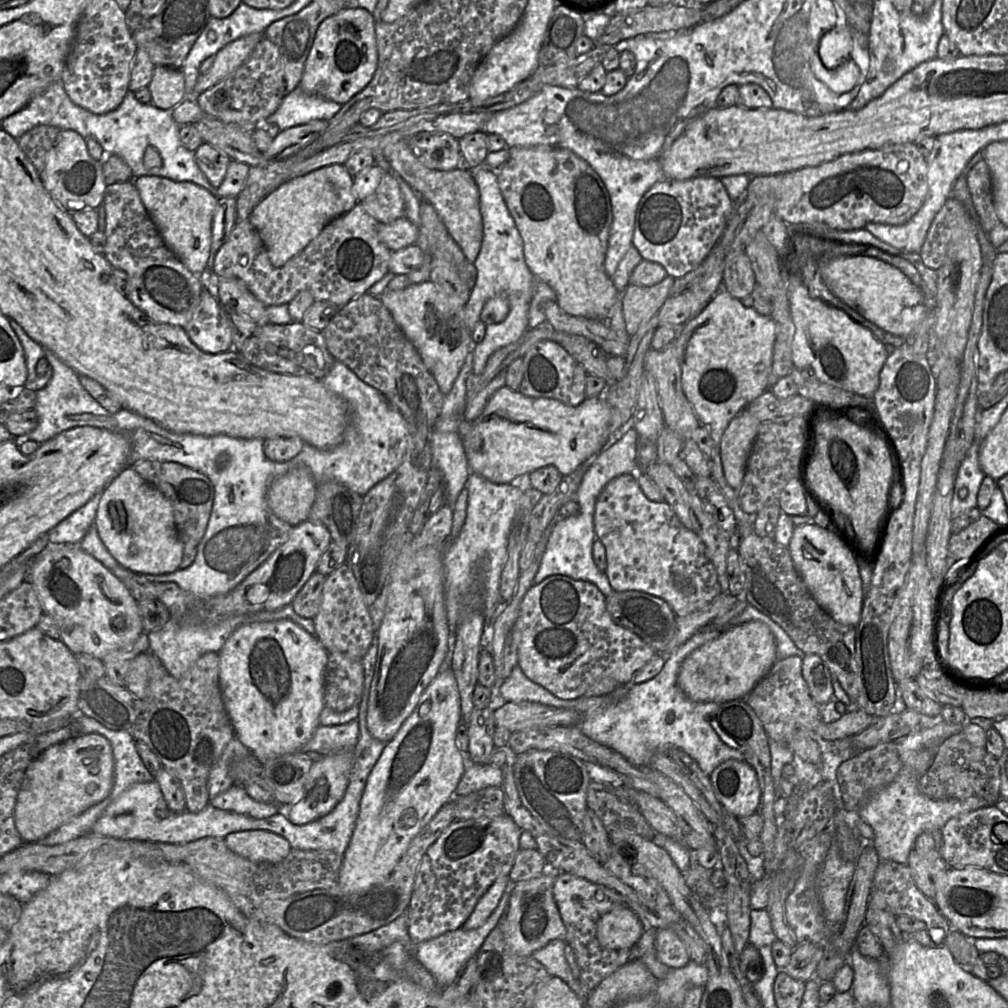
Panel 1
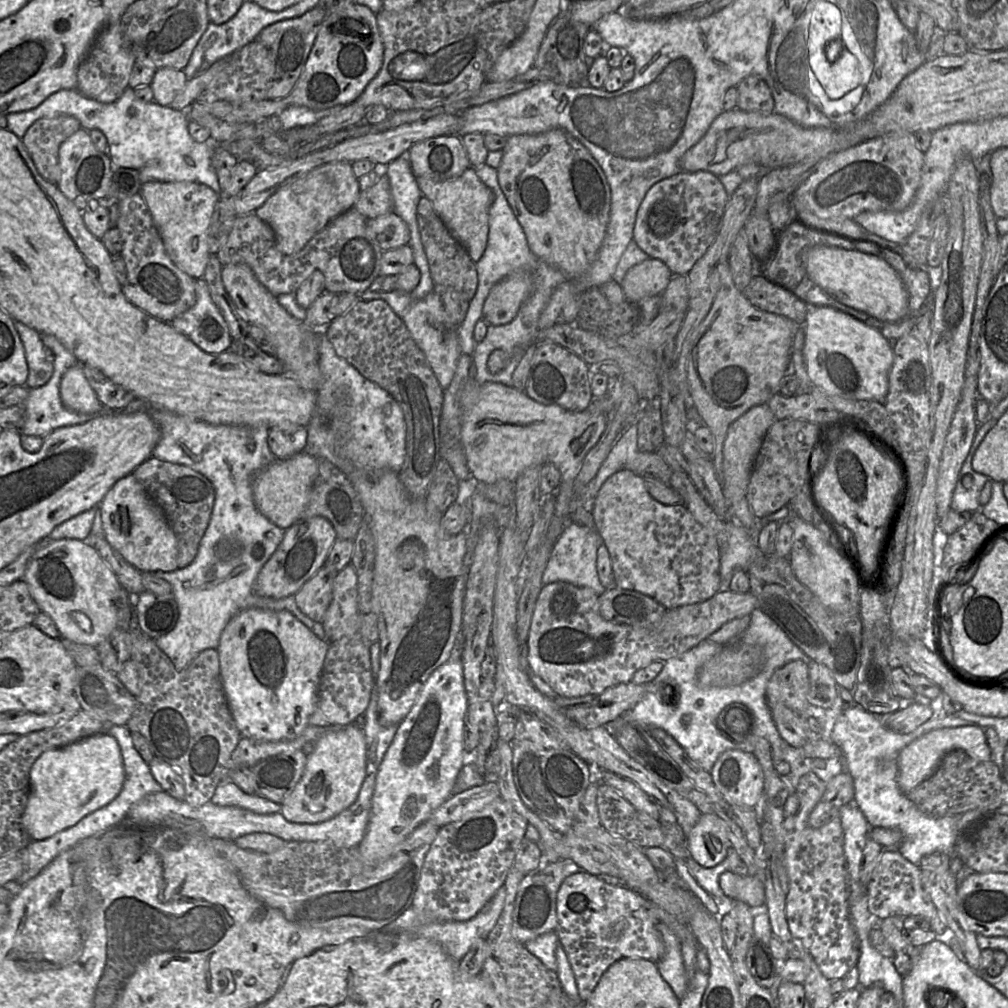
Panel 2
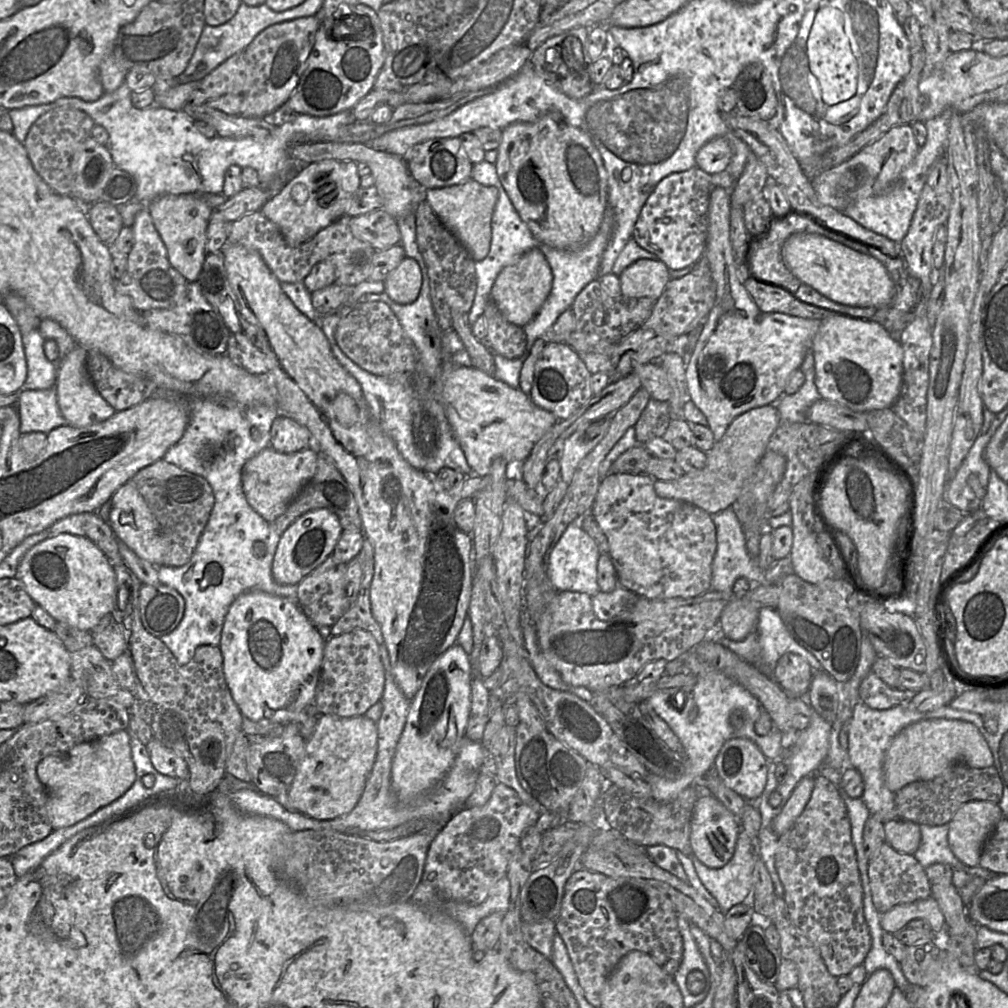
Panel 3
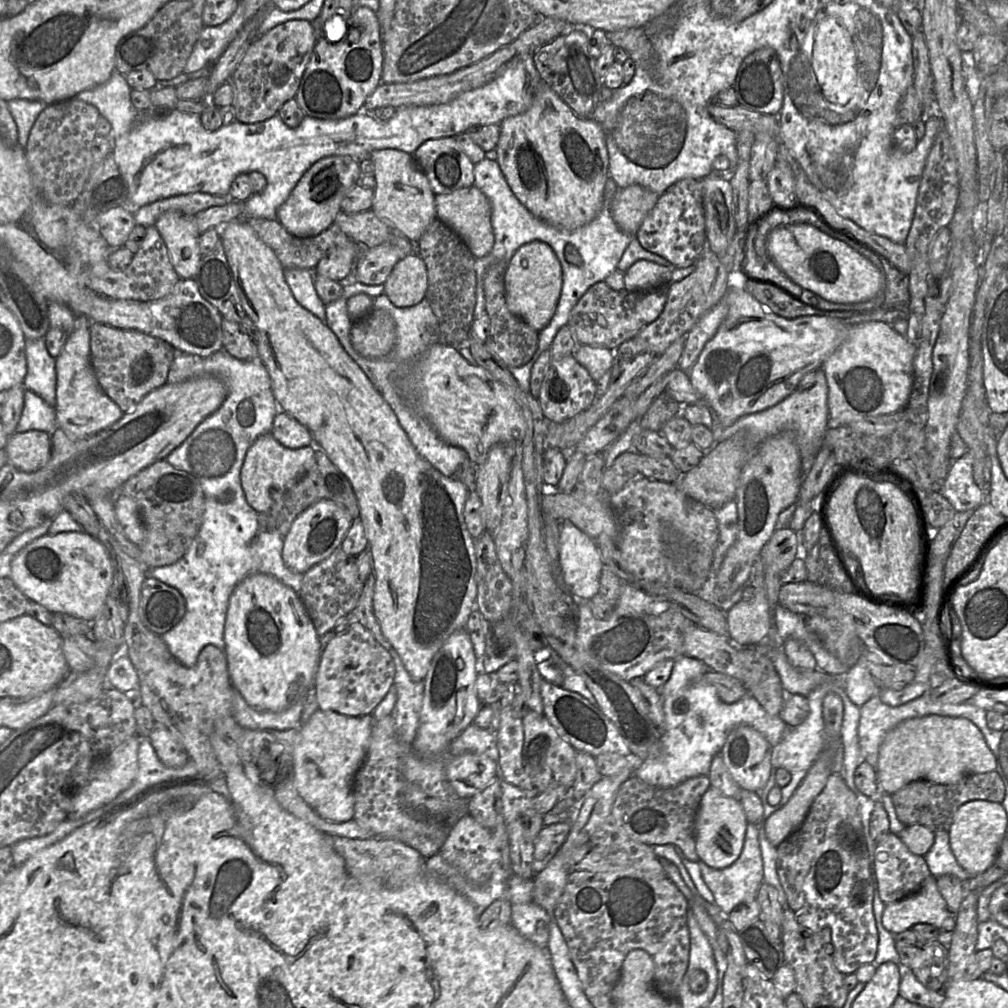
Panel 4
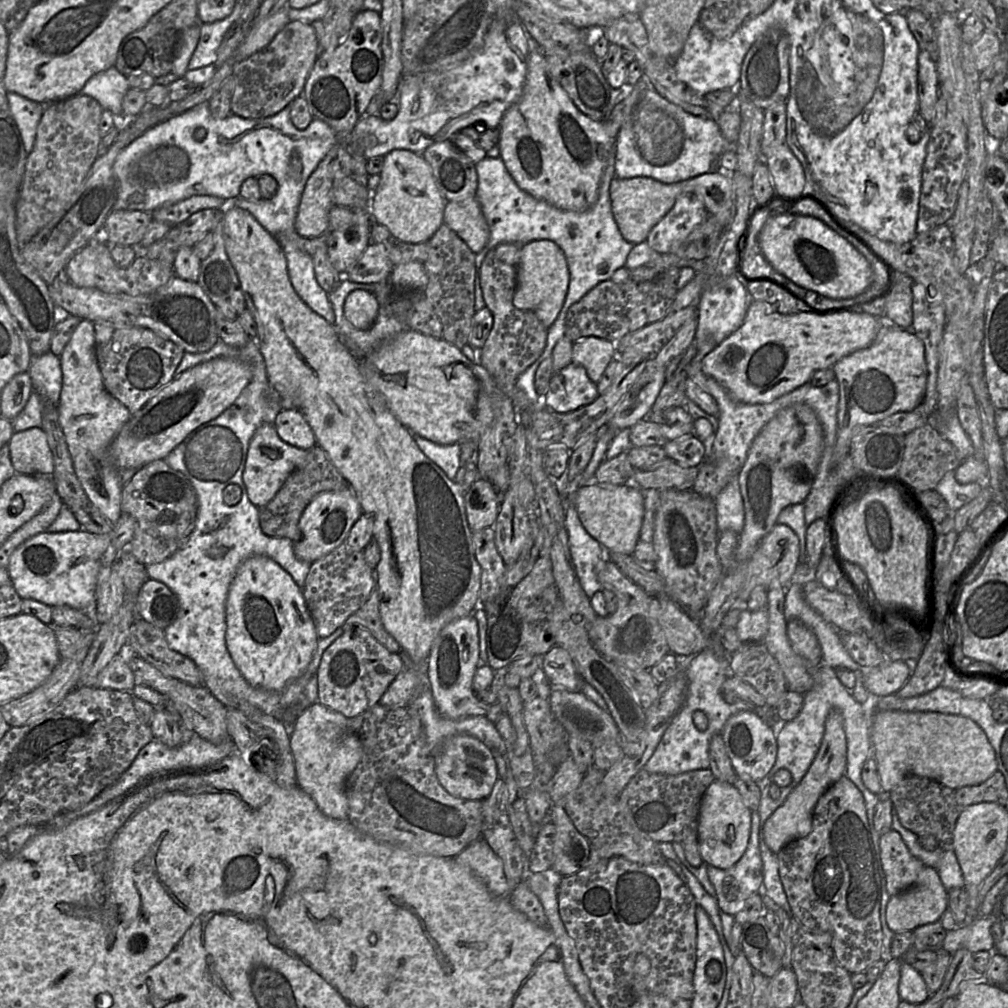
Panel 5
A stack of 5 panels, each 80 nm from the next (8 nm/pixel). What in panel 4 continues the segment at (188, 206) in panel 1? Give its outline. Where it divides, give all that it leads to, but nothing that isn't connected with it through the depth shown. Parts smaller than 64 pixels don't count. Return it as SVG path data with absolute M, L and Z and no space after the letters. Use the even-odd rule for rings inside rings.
M168 211L155 223L168 248L170 260L180 279L194 279L202 255L199 248L200 232L195 215Z

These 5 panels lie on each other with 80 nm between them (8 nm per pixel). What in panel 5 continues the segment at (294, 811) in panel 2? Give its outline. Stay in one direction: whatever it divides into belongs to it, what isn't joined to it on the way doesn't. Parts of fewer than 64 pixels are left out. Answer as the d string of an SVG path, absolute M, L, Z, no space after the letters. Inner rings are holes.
M317 702L304 710L290 729L297 786L313 798L326 816L338 820L348 819L346 783L362 757L362 742L349 720Z

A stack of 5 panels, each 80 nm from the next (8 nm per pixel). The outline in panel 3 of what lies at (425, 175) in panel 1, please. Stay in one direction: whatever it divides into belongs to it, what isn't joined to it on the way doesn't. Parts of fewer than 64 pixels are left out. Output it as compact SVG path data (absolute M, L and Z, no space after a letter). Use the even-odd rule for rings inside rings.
M472 177L462 184L425 189L425 199L444 226L468 250L473 260L481 261L489 253L492 238L492 215L497 202L495 187L478 183Z

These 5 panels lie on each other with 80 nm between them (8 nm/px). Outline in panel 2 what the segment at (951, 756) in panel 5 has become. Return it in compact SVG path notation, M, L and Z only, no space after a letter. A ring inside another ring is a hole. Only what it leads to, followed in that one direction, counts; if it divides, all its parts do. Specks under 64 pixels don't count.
M978 725L947 727L933 730L908 744L899 753L897 775L898 788L903 793L915 788L934 773L944 755L952 750L963 750L978 761L985 762L992 758L991 749L985 738L984 728Z

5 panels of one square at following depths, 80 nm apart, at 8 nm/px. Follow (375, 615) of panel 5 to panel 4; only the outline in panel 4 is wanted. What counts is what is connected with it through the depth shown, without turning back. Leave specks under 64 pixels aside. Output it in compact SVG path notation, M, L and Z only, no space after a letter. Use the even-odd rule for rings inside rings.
M373 570L364 582L364 587L356 607L349 614L343 617L332 631L341 634L349 629L351 625L361 624L371 632L376 641L383 648L394 649L382 633L380 624L374 614L373 596L375 579L376 577Z

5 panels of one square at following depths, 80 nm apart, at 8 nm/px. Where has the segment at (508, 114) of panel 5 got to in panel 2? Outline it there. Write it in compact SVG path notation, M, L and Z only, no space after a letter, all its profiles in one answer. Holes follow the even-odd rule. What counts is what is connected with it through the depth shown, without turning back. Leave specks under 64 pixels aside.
M559 128L535 135L511 135L496 170L533 254L563 271L569 280L585 277L604 240L611 208L608 181L589 150Z

